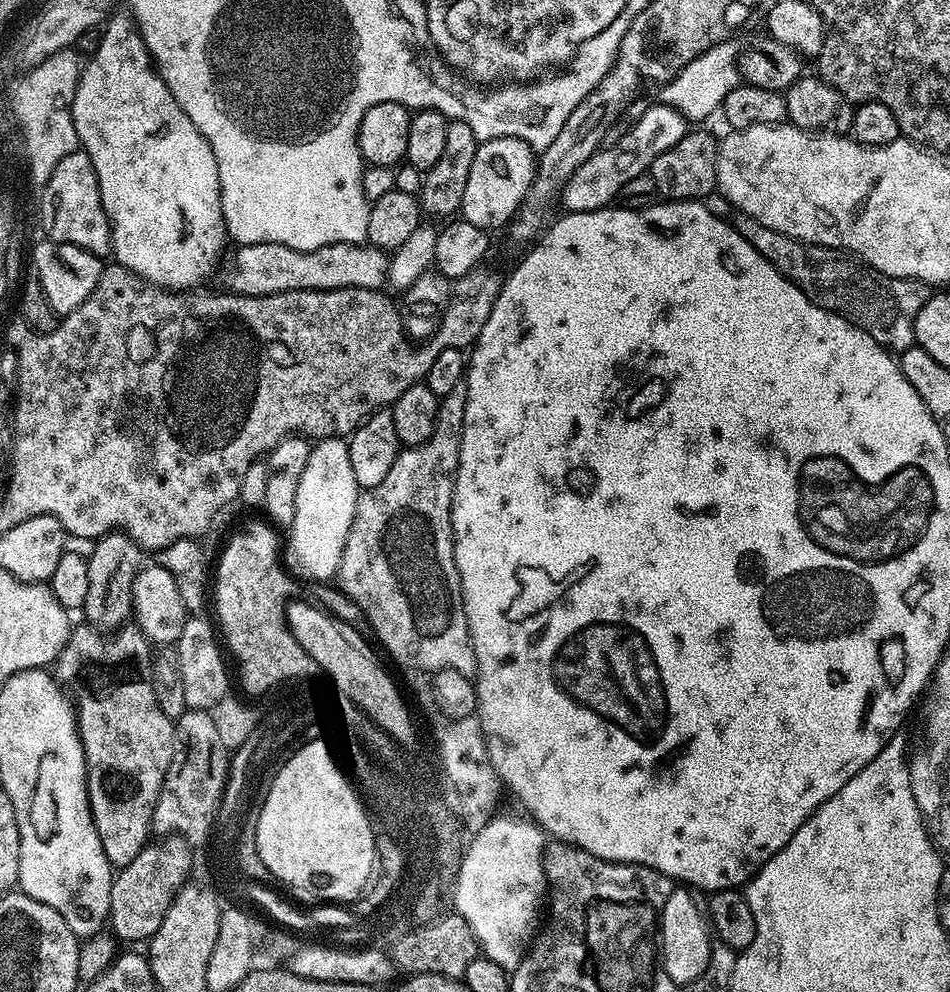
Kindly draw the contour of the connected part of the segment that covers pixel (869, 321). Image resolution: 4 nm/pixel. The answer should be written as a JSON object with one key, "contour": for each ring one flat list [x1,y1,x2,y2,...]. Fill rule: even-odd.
{"contour":[[740,214,735,218,734,230,742,234,742,238,750,242,750,246,758,250,758,254,766,258,768,264,773,264,776,271,784,275,785,280,799,286,806,298,810,298,817,306,832,313,833,317,847,320,851,327,860,328,881,349,899,354,905,348,913,347,916,339,914,322,918,310,922,310,929,298,929,285,922,284,919,280,882,274,877,268,870,268,859,259,849,258,839,249,795,240,792,236,770,230,770,226,764,226,753,216]]}

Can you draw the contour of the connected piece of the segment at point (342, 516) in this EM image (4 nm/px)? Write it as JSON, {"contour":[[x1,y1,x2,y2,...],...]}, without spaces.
{"contour":[[320,438,310,448,302,478,298,482,296,520,286,536,286,548,292,551,293,569,300,568,304,576,332,576,340,570,346,546,345,536,350,534,354,522,353,507,361,489,354,486,350,458,345,441,340,438]]}

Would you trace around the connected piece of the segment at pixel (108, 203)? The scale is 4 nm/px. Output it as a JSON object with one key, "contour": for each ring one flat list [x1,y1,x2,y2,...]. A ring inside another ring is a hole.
{"contour":[[117,11,108,17,103,25,104,41,96,48,96,57,87,61,86,70,81,71,80,87,74,94,72,103,72,117,74,118,74,130,78,137,78,144,87,152,90,162,94,162,94,174,98,174,98,190,102,194,102,206,106,210,106,218,112,227,112,251,115,263,129,268,135,276,145,280,147,284,153,284,155,288,162,288,170,292,187,292,199,289,200,280,208,276,216,268,220,260,219,252,223,250,224,243,229,243,228,227,224,225,224,211,222,202,218,199,218,181,216,171,218,162,214,158,214,150,210,142,190,122,184,118,182,106,174,102,174,94,168,93,166,82,160,78,159,71,154,70,152,57,147,55,148,47,144,41,144,35,140,33,140,25,136,23,135,16,127,11]]}

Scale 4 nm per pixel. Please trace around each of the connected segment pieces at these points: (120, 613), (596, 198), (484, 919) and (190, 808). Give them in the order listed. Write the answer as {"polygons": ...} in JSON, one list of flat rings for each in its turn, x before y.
{"polygons":[[[117,530,99,537,88,557,90,570,90,587,86,593,86,602,82,609,87,627,95,628,101,634,119,632,129,623,132,611,132,587,137,573,141,570,142,550,123,532]],[[655,102,636,120,636,125,624,137,613,139,608,147,599,147,574,174,564,183,558,192,558,201,568,214,591,214,600,208,607,208,619,197,622,186,630,182,630,178,645,175,651,169,654,158,664,154,674,146,674,142,682,142,682,138,690,131,689,121,672,105]],[[496,814,492,817,487,826,471,841,473,844,467,845,459,879,460,908,464,911,464,921,476,936,479,951,507,970,520,965,520,959,528,951,537,931,536,915,540,912,540,899,543,901,546,896,546,836,539,824,520,816]],[[189,708,174,721,174,727,174,750,152,815,152,832,160,838,182,835,189,844,196,846,210,836,211,826,218,819,216,811,228,780,230,752,222,744,211,711]]]}

